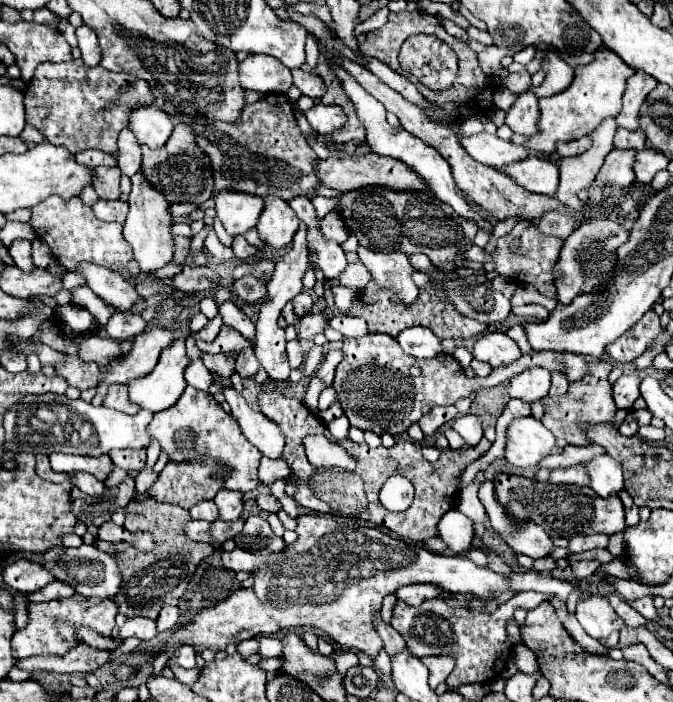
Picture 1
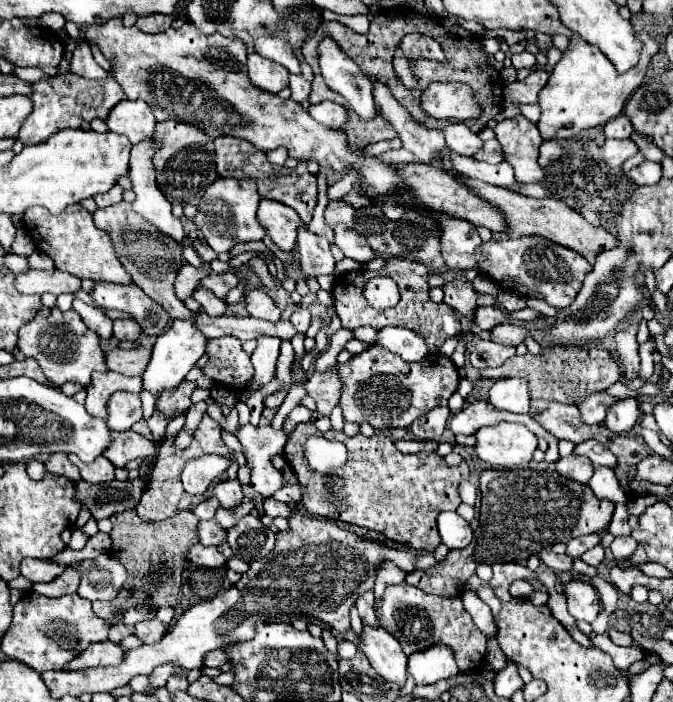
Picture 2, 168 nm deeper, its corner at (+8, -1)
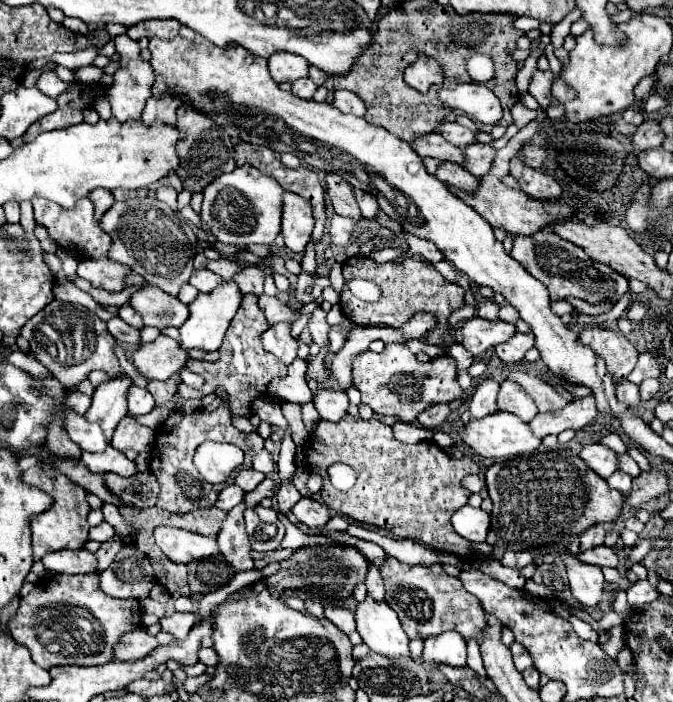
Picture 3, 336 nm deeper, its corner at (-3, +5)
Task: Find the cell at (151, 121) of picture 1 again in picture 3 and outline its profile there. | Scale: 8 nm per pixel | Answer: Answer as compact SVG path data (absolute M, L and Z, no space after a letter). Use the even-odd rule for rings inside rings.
M117 35L117 37L113 37L113 41L115 41L117 51L121 53L121 69L115 73L115 81L107 93L107 99L111 103L113 117L117 121L129 121L129 119L139 121L139 117L145 109L145 103L151 97L151 87L153 87L155 75L153 75L151 65L139 57L139 43L137 41L133 41L127 35Z

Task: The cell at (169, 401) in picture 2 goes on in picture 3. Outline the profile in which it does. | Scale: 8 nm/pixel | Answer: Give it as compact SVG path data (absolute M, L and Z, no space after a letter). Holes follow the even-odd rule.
M183 369L183 371L181 371L181 379L183 379L185 385L189 385L189 387L193 387L193 389L201 389L203 383L205 383L205 379L203 379L201 375L197 375L197 373L189 371L189 369Z

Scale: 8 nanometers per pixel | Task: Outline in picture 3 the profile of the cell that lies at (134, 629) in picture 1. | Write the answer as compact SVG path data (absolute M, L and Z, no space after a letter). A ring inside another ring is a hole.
M173 613L171 617L159 619L161 631L167 631L167 633L175 635L177 639L187 637L187 633L191 631L193 623L195 623L195 615L193 613Z

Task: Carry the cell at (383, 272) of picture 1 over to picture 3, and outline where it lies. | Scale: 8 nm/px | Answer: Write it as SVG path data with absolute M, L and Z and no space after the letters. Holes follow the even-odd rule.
M329 173L325 177L325 183L327 183L327 191L329 191L331 203L335 207L335 213L353 219L353 223L355 223L353 233L359 235L363 231L363 215L361 215L361 211L357 207L351 185L347 185L347 181L343 181L339 175L333 175L333 173Z

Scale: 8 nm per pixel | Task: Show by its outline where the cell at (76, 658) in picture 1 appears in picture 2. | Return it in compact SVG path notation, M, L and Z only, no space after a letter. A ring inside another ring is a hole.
M100 641L88 647L84 653L80 653L72 663L68 663L66 669L88 669L88 667L108 667L122 663L126 651L120 643L112 641Z

